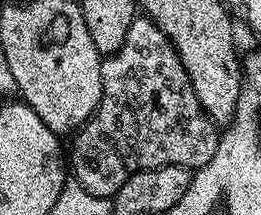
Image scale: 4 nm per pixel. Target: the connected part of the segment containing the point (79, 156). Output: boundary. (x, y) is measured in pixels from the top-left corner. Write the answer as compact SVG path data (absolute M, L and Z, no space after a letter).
M137 16L130 24L130 32L126 32L126 40L122 42L122 48L116 54L107 55L101 61L102 68L102 100L98 104L98 108L92 113L92 118L84 126L81 126L78 133L71 139L72 154L70 150L70 174L75 181L86 192L90 192L99 198L115 199L116 193L122 188L122 184L126 184L126 180L130 180L130 176L134 176L143 170L157 170L163 166L181 166L186 170L193 172L202 169L206 164L210 164L210 160L214 160L214 152L220 143L218 137L218 127L216 123L210 121L206 116L206 112L202 108L202 104L198 104L198 96L194 96L194 88L190 84L190 80L186 76L186 72L180 63L176 49L172 47L167 36L156 27L149 18Z

